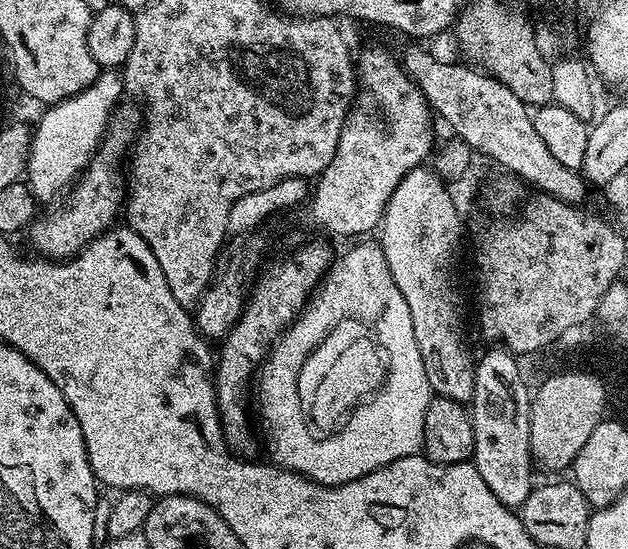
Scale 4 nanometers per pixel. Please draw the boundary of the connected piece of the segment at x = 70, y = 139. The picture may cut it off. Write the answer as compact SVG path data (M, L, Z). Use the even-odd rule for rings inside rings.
M103 70L85 90L50 105L44 111L47 113L33 128L31 153L27 156L25 169L26 183L31 185L36 201L53 200L59 195L62 197L82 176L103 143L116 111L115 103L124 92L122 75L115 70Z

